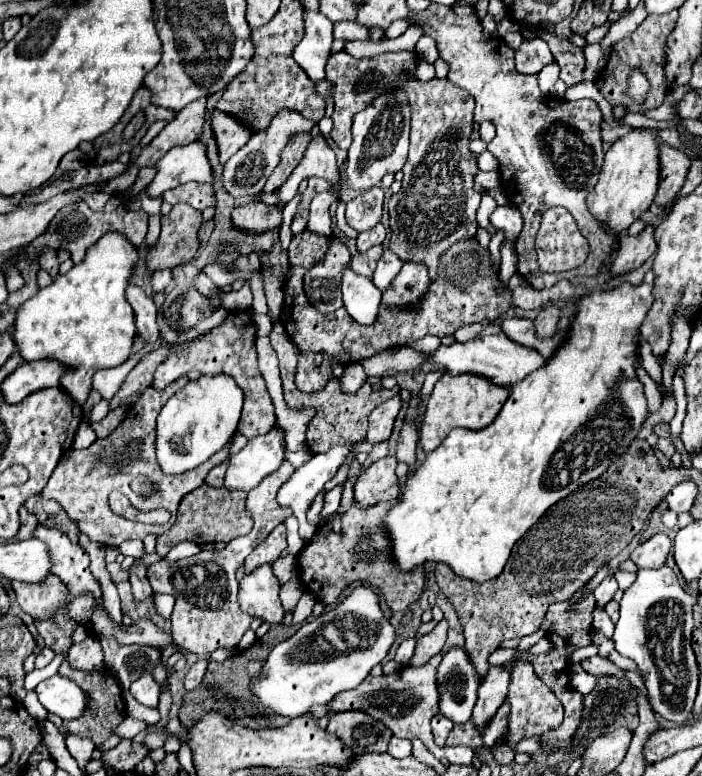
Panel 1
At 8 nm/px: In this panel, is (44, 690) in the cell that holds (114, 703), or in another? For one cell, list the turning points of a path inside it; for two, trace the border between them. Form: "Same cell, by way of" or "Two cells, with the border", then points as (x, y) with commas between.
Two cells, with the border (58, 674), (71, 679), (91, 695), (91, 704), (82, 717), (74, 720), (64, 720)

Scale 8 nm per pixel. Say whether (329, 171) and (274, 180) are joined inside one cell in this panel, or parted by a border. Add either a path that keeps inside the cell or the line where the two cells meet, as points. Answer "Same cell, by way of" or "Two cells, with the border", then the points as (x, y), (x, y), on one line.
Two cells, with the border (276, 192), (276, 189), (281, 187), (281, 184), (297, 167), (305, 148), (308, 146), (310, 137)

